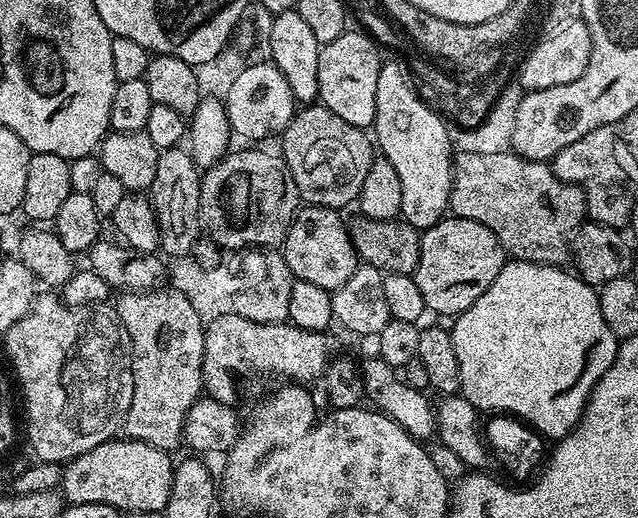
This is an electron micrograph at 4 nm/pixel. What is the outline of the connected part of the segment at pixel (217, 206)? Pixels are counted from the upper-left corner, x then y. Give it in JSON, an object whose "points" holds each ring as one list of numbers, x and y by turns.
{"points":[[231,149,201,175,201,227,219,249,278,248,300,206,297,185,278,154]]}

